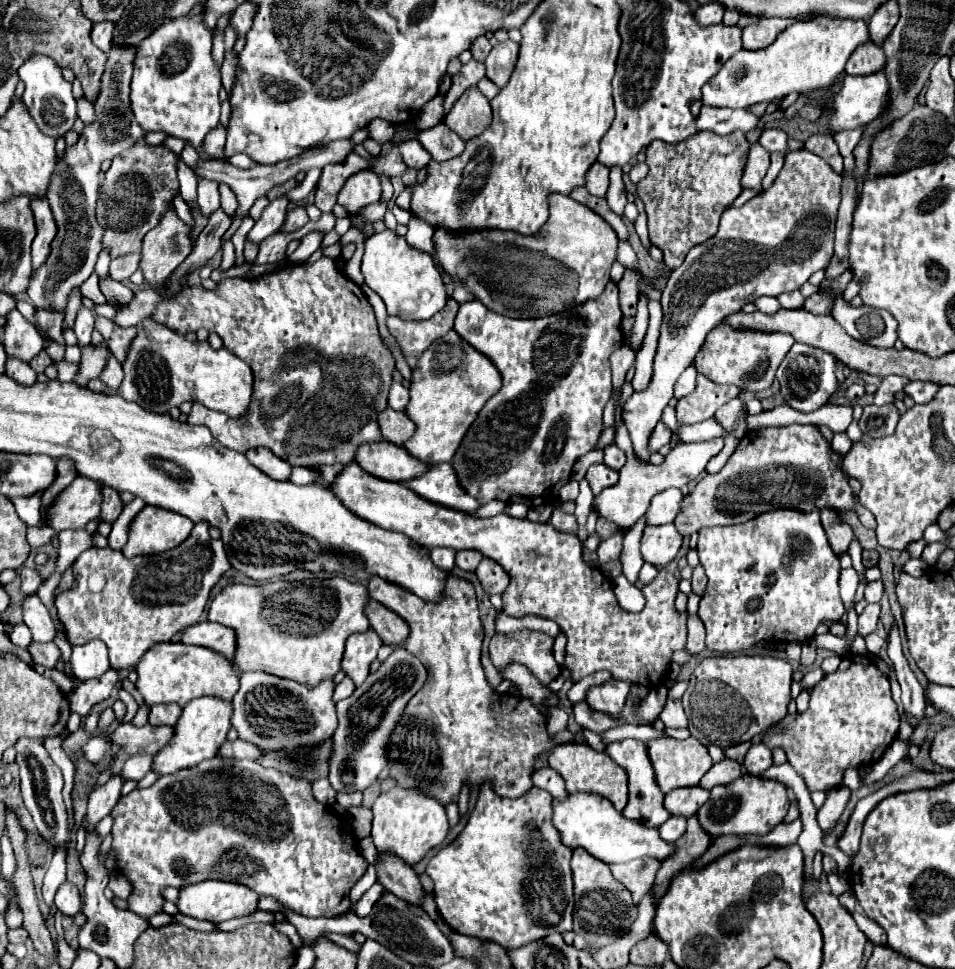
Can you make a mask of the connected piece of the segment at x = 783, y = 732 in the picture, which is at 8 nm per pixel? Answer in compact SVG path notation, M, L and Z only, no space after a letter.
M846 654L838 666L836 672L826 674L814 688L810 696L810 706L804 714L786 716L782 722L772 726L768 732L764 732L764 744L768 748L782 748L788 756L790 766L804 778L808 790L828 790L838 784L842 784L842 774L848 766L860 768L860 766L872 766L884 750L894 742L898 734L900 714L890 698L890 684L888 678L870 662L868 656L858 654Z

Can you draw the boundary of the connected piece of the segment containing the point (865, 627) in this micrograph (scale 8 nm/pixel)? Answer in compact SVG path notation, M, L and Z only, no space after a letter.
M868 604L864 612L858 616L858 636L866 638L876 630L876 622L880 616L880 604Z

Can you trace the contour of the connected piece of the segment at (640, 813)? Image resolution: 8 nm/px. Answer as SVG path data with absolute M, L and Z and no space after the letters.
M620 740L620 742L612 742L606 752L612 756L614 762L618 762L626 772L628 772L628 804L622 810L622 814L628 820L638 820L648 828L658 828L662 826L670 814L668 810L662 806L662 798L664 794L660 792L660 788L656 788L656 780L654 780L654 772L652 772L652 764L648 762L648 752L646 752L646 744L640 740Z

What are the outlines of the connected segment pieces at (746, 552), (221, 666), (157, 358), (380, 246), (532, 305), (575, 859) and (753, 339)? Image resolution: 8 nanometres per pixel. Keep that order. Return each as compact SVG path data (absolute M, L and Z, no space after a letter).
M780 508L780 510L772 510L766 514L760 514L744 524L736 524L736 526L714 526L714 528L702 528L698 532L698 558L702 562L702 568L708 576L708 588L706 594L700 600L700 608L698 608L698 618L704 622L706 628L706 650L716 652L716 654L730 654L730 652L740 652L740 650L750 650L754 648L758 642L804 642L810 640L816 632L816 626L822 624L822 620L840 620L844 610L844 604L840 600L840 592L838 592L838 574L840 574L840 562L838 556L832 552L828 538L824 536L822 524L820 524L820 514L816 512L796 512L796 510L788 510L788 508Z
M180 642L156 644L156 648L150 648L138 662L136 672L138 672L136 688L148 706L170 702L184 706L188 700L200 696L214 696L230 702L238 692L238 672L224 656L208 648L186 646Z
M150 318L138 324L138 338L134 338L128 358L124 362L124 380L120 396L128 402L138 402L150 412L168 412L182 402L202 402L210 410L240 418L252 398L252 370L248 364L228 350L212 350L208 342L198 344L186 336L178 336Z
M384 230L366 240L362 274L366 284L384 300L386 312L402 320L428 320L442 310L448 300L444 282L434 266L432 256L410 248L408 242L392 230Z
M552 194L550 196L550 218L544 224L542 232L534 236L520 236L518 232L500 232L500 230L480 230L468 234L450 234L436 232L434 234L436 250L444 270L462 284L464 276L476 282L478 300L504 316L512 318L540 318L552 316L568 310L570 306L584 304L586 300L594 300L602 294L610 280L610 268L616 262L618 238L612 226L596 216L590 208L578 204L570 196Z
M584 848L572 850L570 868L574 874L574 898L576 898L574 932L582 934L586 940L592 940L592 944L598 946L604 946L622 936L636 918L636 906L632 904L630 892L612 876L610 868L602 860L596 860L592 854L584 852Z
M720 322L716 328L712 328L712 332L708 332L702 348L694 358L694 368L714 384L734 384L740 390L760 392L772 386L776 368L780 366L792 344L792 336L734 328L728 322Z

